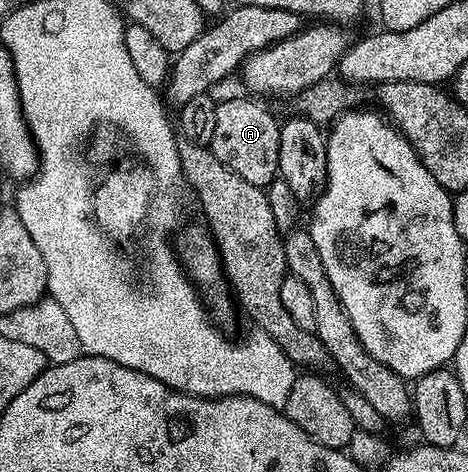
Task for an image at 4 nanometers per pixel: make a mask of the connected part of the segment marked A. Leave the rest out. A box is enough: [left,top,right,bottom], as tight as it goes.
[210,98,280,188]

